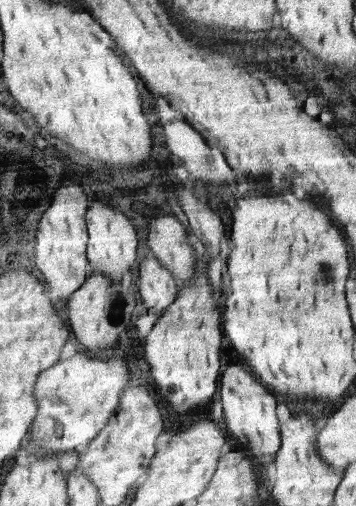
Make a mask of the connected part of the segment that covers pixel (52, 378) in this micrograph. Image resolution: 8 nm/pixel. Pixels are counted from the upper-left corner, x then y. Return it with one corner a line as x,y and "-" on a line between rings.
119,350
106,355
91,355
87,351
60,360
52,368
40,373
36,383
36,396
40,403
29,439
39,443
42,450
61,455
75,452
81,445
89,445
100,435
117,413
123,389
130,385
133,373
127,357

